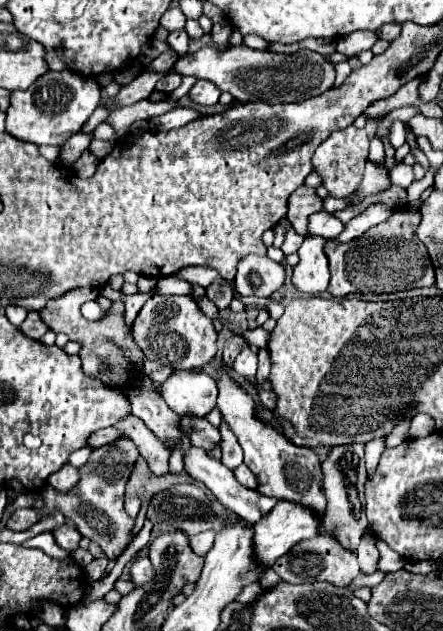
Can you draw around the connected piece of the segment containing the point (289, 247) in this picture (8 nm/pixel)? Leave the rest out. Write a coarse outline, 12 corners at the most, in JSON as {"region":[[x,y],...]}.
{"region":[[293,228],[287,230],[281,250],[293,254],[299,250],[303,236]]}

